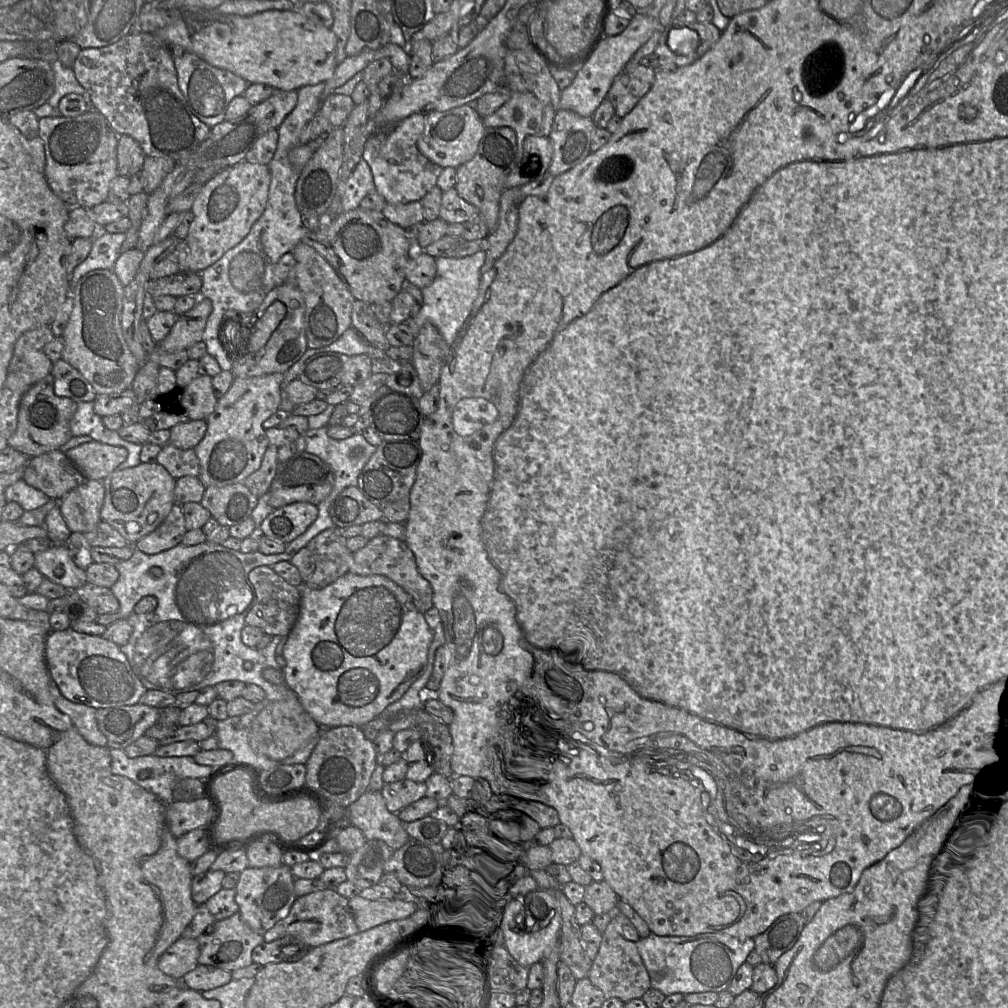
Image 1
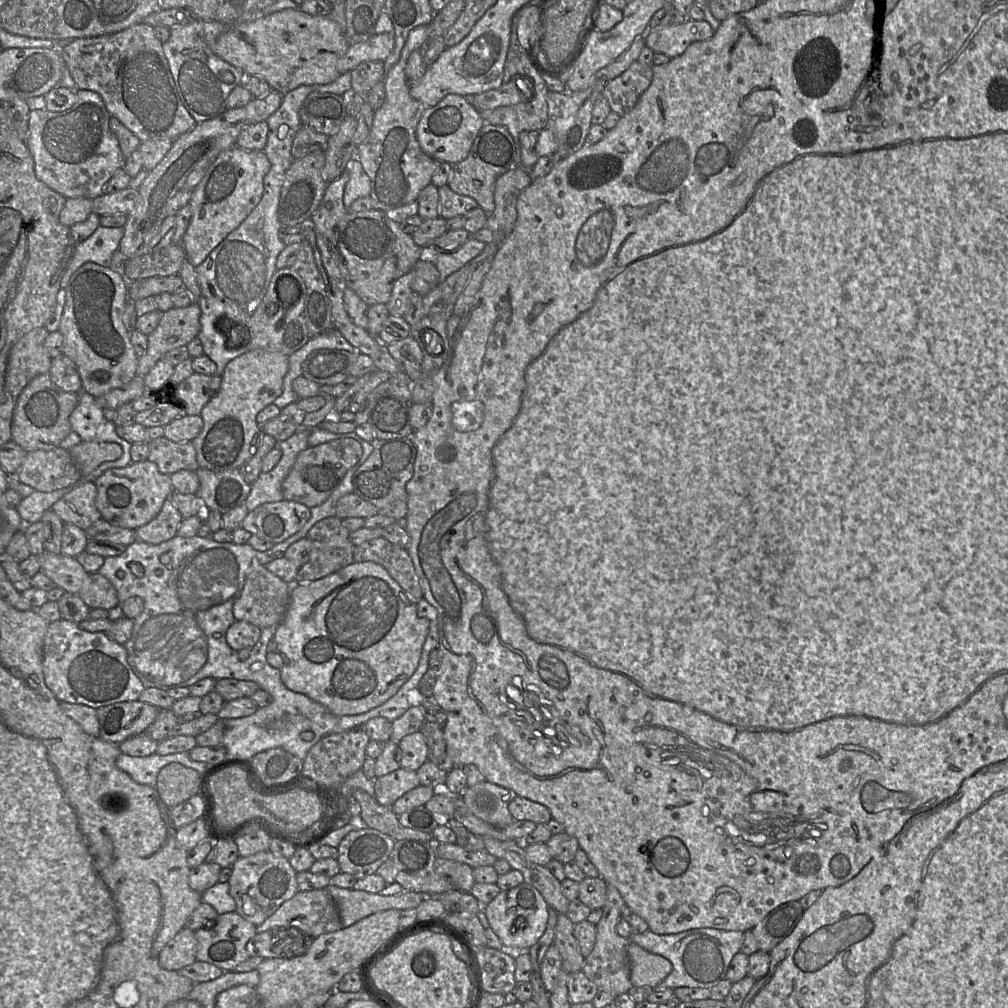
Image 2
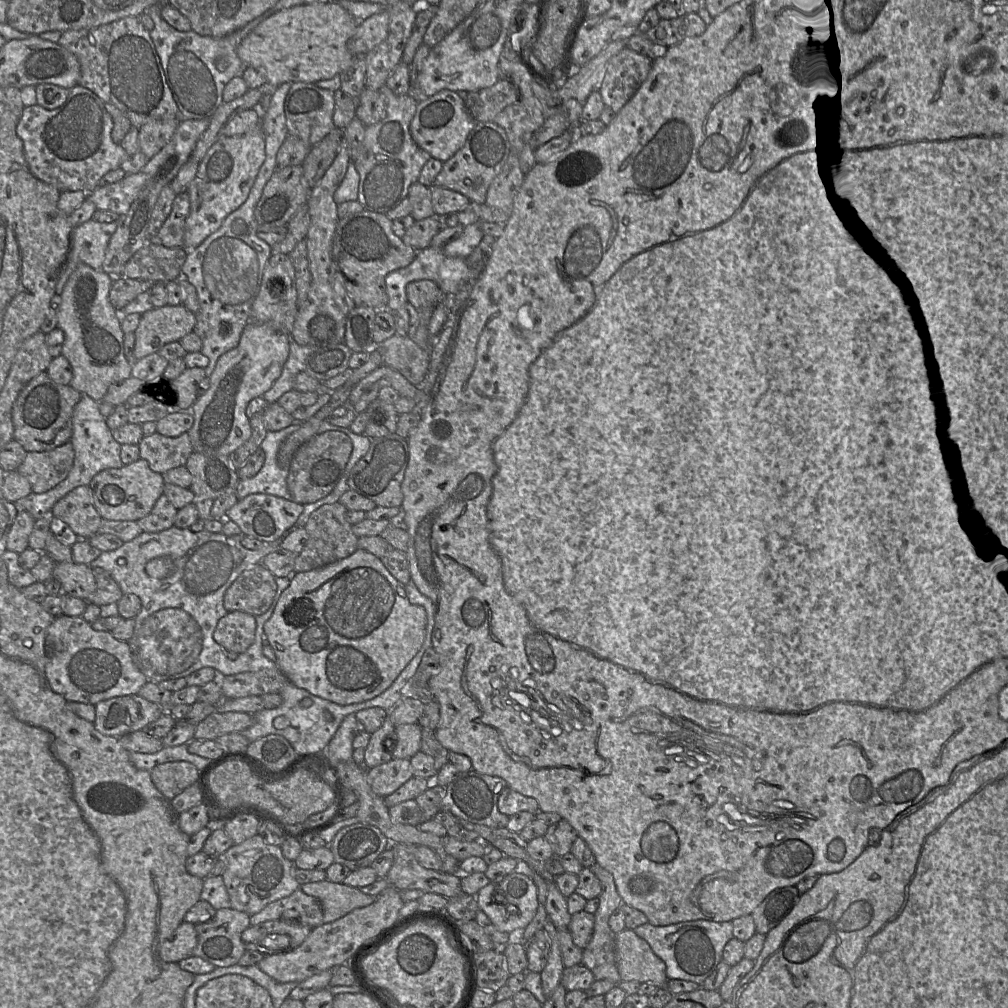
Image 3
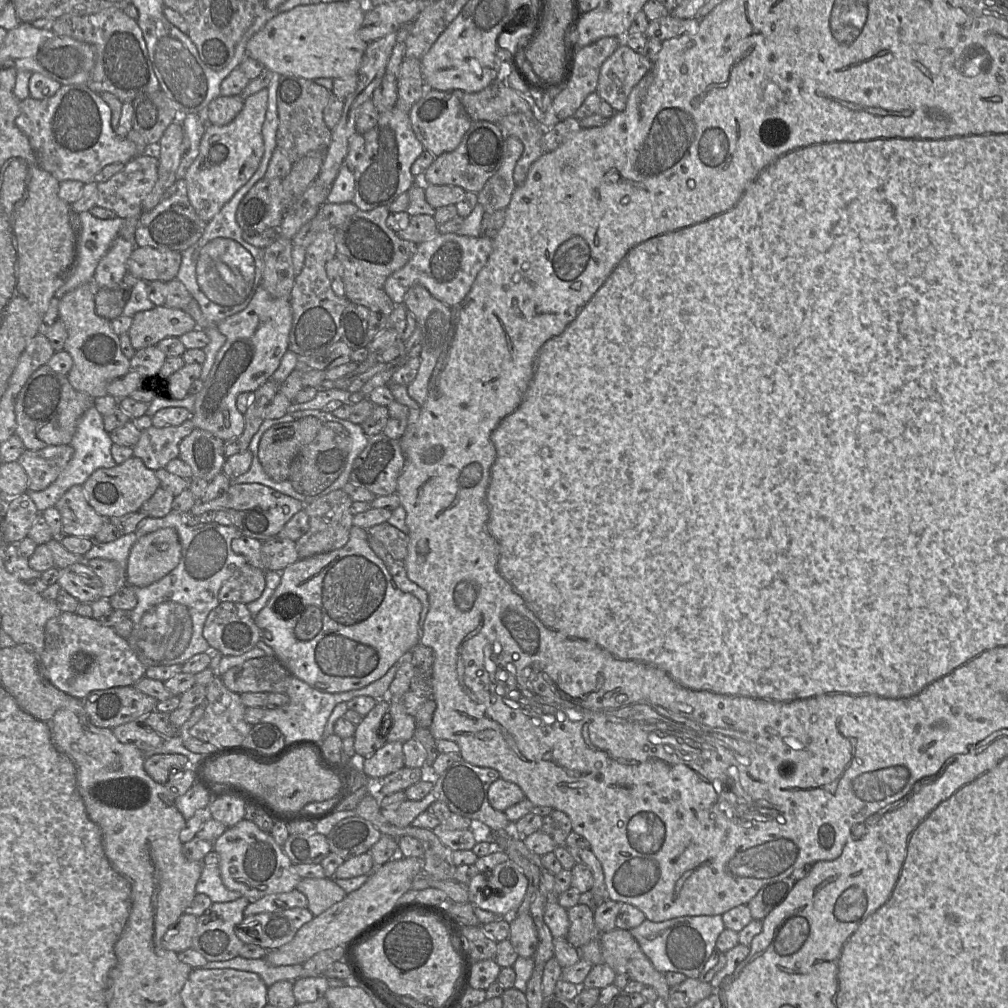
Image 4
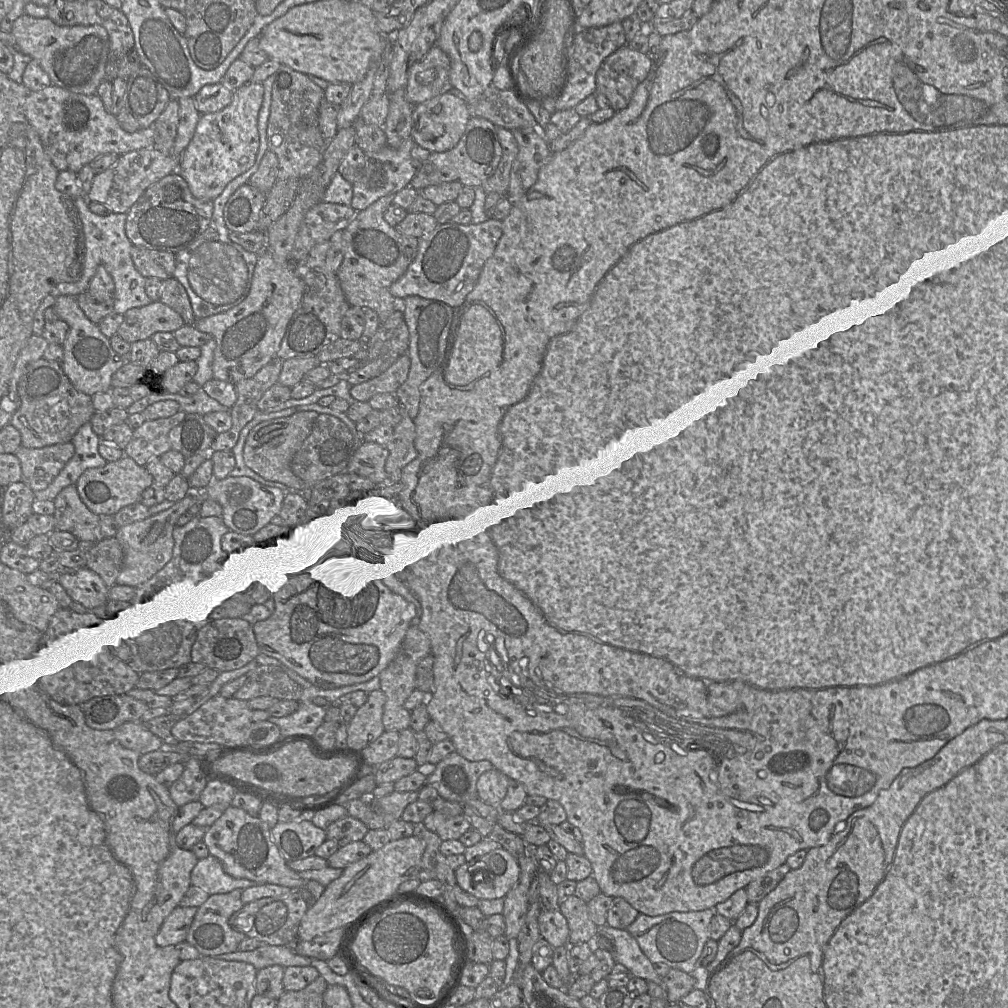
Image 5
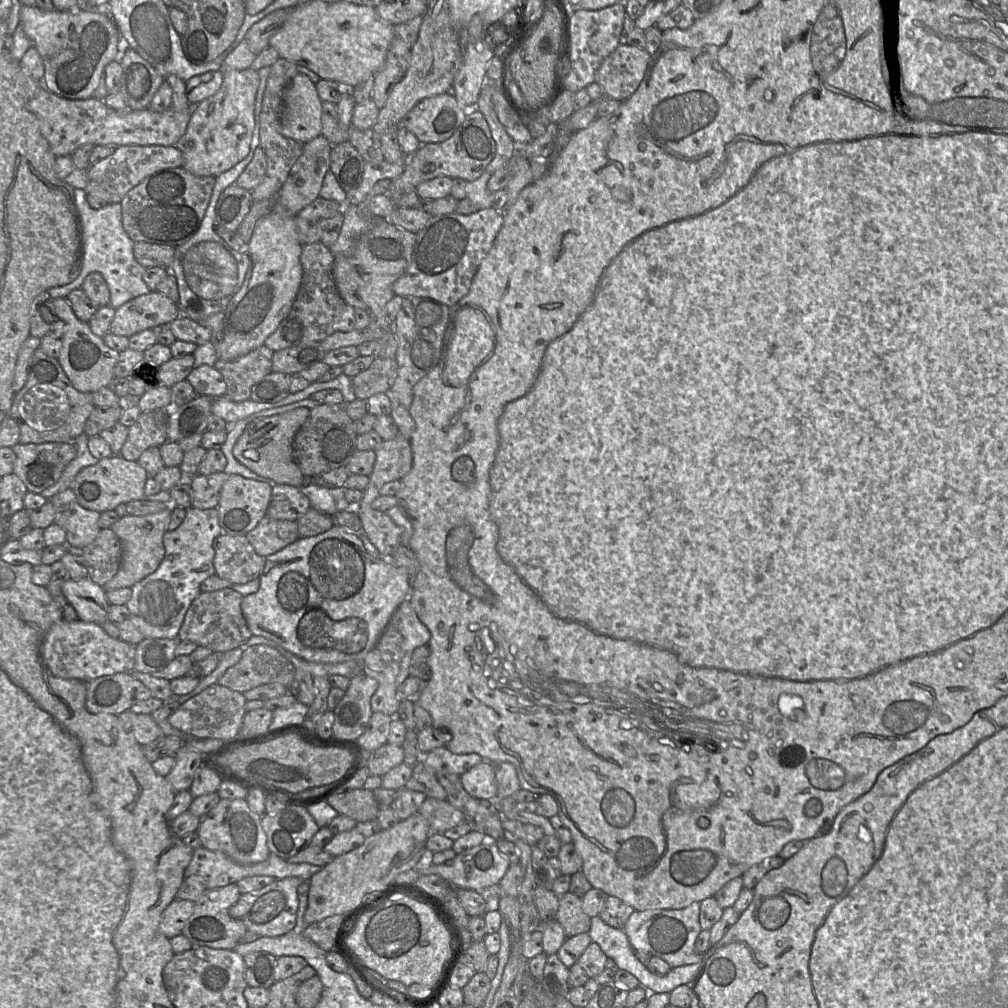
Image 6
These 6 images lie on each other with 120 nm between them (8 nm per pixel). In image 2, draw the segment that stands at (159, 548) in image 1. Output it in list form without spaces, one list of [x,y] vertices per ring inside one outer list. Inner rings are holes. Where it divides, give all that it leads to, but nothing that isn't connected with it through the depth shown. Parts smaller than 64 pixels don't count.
[[[167,499],[158,515],[147,524],[137,528],[136,540],[148,544],[160,544],[177,535],[183,517],[170,499]]]

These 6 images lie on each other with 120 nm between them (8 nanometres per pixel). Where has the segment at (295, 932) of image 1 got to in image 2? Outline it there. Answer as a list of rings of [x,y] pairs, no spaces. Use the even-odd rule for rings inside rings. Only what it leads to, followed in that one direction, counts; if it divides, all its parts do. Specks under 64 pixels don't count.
[[[325,889],[298,891],[256,927],[262,932],[277,926],[299,928],[312,938],[343,928],[337,906]]]

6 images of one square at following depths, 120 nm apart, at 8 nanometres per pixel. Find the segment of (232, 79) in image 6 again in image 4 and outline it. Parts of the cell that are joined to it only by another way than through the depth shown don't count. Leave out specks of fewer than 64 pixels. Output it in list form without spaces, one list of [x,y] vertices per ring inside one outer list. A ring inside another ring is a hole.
[[[264,88],[243,101],[242,110],[231,123],[224,126],[206,125],[199,154],[184,177],[189,201],[205,222],[208,223],[257,170],[264,152],[262,126],[267,101],[268,92]]]

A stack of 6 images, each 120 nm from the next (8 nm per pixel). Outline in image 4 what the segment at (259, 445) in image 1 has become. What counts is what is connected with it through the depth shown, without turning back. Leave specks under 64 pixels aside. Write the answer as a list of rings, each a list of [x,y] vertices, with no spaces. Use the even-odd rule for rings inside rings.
[[[262,285],[258,287],[244,310],[218,323],[217,328],[225,336],[226,340],[215,358],[202,390],[196,396],[192,413],[192,421],[196,428],[208,431],[223,441],[232,440],[243,433],[245,426],[244,416],[237,408],[237,397],[243,392],[255,392],[272,378],[280,365],[281,359],[288,350],[291,326],[292,308],[290,301],[273,298]]]

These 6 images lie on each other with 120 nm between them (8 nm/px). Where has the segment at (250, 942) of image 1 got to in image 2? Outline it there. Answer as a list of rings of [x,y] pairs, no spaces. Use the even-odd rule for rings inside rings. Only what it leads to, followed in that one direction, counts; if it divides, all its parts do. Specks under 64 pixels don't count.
[[[236,911],[218,914],[211,927],[195,931],[198,941],[196,959],[232,971],[250,956],[246,945],[257,933],[257,927]]]

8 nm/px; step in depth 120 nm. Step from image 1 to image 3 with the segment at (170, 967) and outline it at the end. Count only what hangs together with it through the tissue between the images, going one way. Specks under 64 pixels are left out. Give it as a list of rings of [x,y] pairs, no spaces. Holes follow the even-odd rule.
[[[183,921],[174,933],[158,947],[158,955],[165,962],[179,962],[193,955],[197,945],[197,931],[193,923]]]

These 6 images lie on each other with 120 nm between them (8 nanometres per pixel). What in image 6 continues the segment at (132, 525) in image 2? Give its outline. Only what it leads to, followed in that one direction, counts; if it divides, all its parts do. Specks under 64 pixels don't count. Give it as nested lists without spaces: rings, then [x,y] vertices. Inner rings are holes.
[[[114,454],[82,469],[75,477],[71,489],[82,507],[101,513],[115,510],[120,504],[146,497],[145,483],[149,477],[147,471],[138,462]]]

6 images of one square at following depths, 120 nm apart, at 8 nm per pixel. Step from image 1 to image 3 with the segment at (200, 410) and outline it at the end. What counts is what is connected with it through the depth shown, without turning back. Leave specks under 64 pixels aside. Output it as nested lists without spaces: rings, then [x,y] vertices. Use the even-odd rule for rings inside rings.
[[[186,368],[177,378],[169,381],[169,384],[163,384],[163,386],[168,387],[168,391],[171,391],[170,388],[172,388],[175,394],[175,398],[172,397],[170,403],[179,406],[183,410],[191,410],[198,398],[198,386],[204,378],[204,368]]]

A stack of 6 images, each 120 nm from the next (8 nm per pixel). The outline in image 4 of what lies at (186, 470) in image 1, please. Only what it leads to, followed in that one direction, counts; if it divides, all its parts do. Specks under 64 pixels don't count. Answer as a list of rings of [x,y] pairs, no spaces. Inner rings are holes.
[[[192,416],[178,426],[151,426],[141,431],[138,442],[133,447],[133,455],[143,461],[153,471],[166,468],[173,459],[179,457],[179,444],[195,428]]]

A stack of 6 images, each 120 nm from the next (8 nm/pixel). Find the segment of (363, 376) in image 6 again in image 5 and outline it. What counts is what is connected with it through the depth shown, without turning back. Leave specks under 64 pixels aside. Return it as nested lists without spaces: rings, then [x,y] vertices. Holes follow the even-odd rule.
[[[407,354],[401,355],[384,372],[378,376],[351,387],[351,396],[361,402],[369,401],[373,396],[383,393],[395,394],[407,380],[411,360]]]

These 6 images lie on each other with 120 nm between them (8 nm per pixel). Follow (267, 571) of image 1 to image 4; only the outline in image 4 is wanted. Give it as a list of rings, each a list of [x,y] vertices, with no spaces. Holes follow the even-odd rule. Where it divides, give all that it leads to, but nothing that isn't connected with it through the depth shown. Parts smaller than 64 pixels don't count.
[[[249,564],[236,570],[221,586],[220,602],[239,602],[243,604],[257,600],[263,593],[266,581],[265,571]]]

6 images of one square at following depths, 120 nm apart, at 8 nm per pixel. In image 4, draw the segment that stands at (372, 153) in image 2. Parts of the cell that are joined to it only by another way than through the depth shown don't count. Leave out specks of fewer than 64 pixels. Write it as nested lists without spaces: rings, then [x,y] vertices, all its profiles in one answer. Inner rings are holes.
[[[396,107],[380,114],[377,124],[364,135],[365,154],[354,171],[354,203],[359,210],[369,211],[379,206],[389,206],[402,193],[414,185],[412,164],[425,151],[416,138],[409,113]]]

